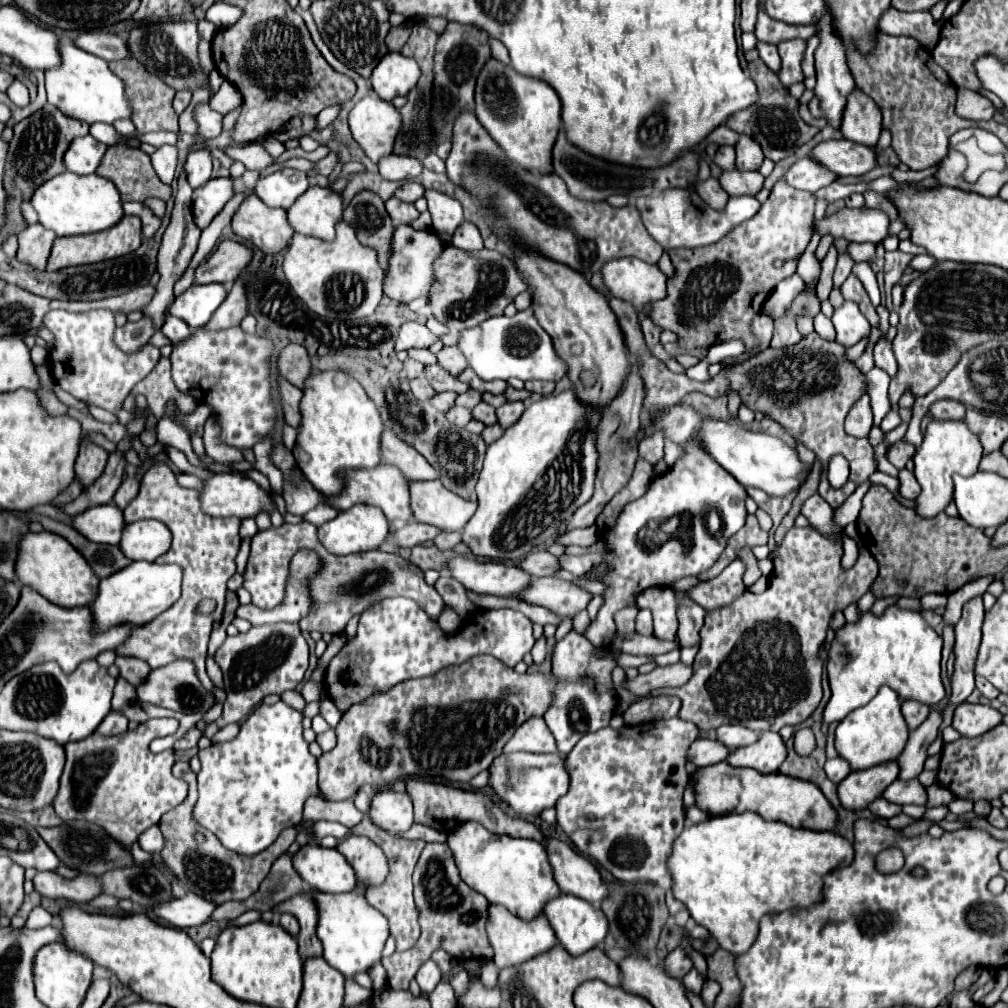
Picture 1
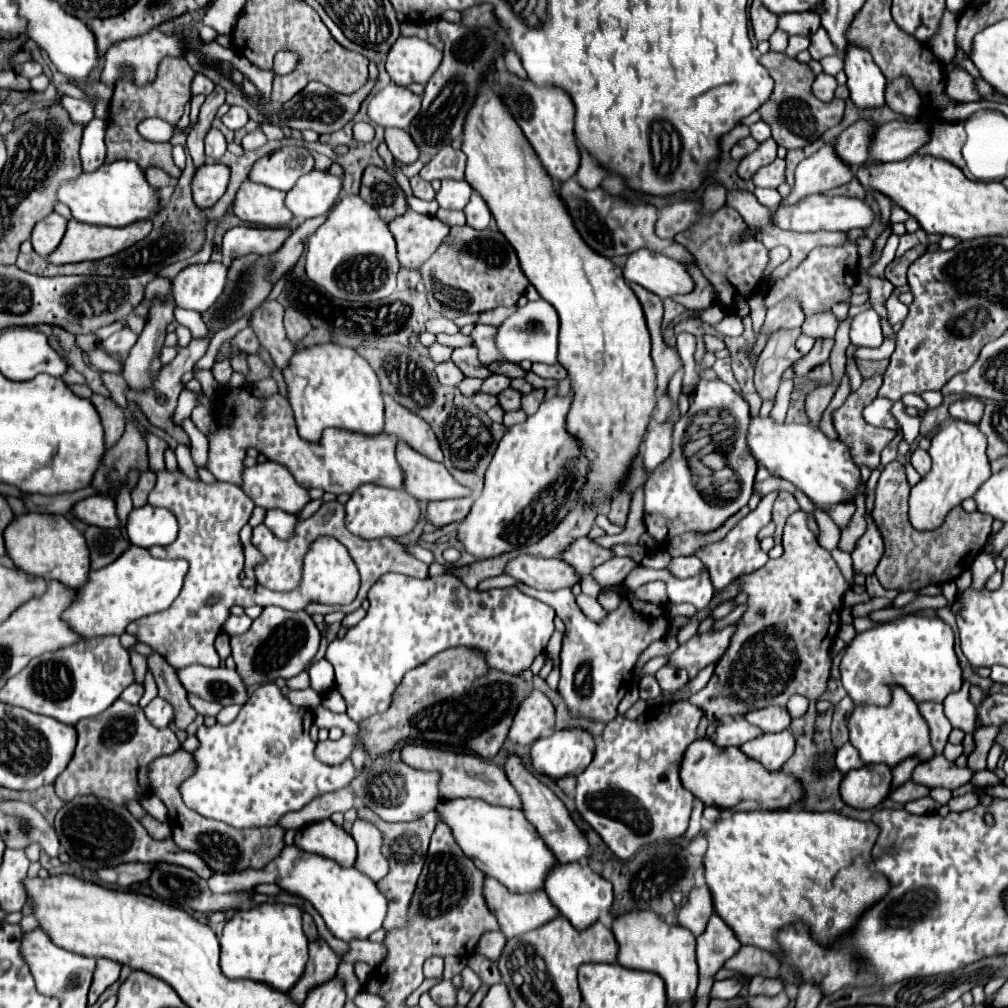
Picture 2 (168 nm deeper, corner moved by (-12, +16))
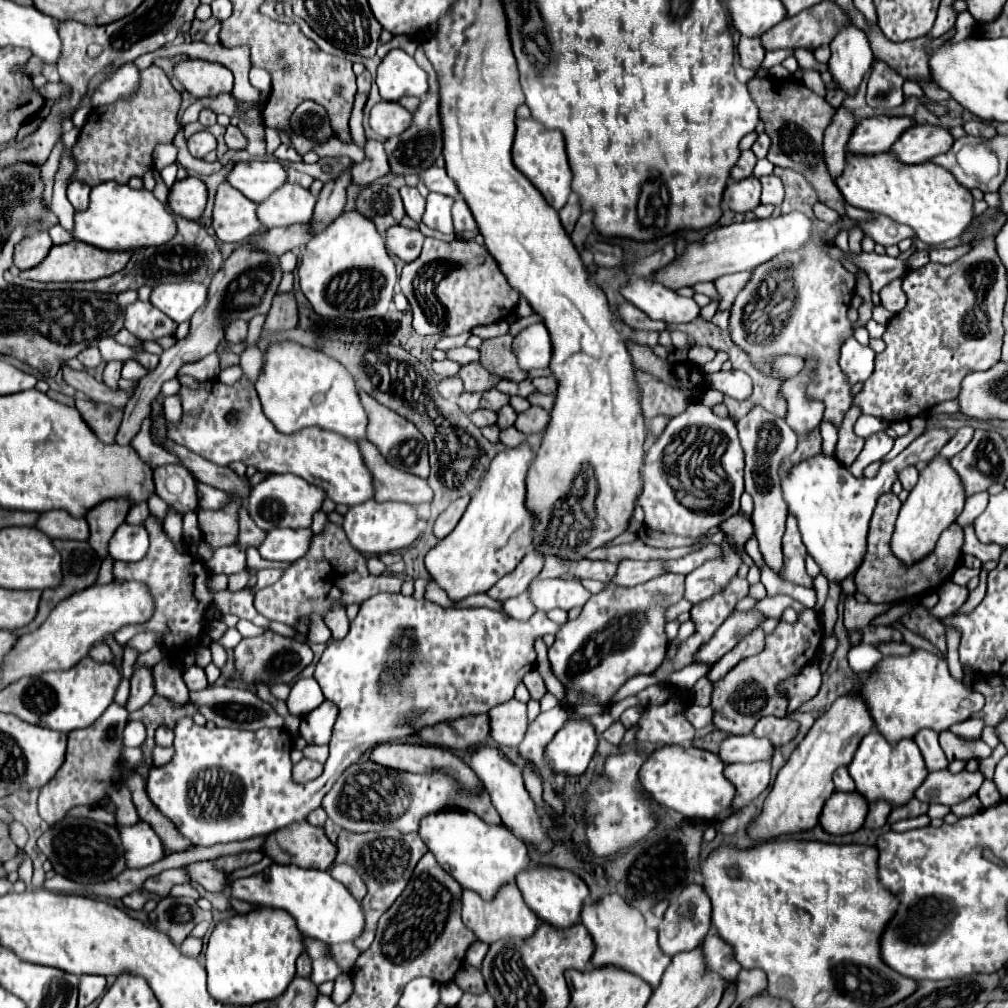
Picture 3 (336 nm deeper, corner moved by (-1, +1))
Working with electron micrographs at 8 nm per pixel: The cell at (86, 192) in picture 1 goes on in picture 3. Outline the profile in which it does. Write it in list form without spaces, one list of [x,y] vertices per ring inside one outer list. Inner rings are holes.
[[[105,181],[91,189],[91,201],[85,211],[75,211],[73,237],[107,251],[133,251],[167,243],[175,235],[175,219],[151,191],[131,189],[117,181]]]

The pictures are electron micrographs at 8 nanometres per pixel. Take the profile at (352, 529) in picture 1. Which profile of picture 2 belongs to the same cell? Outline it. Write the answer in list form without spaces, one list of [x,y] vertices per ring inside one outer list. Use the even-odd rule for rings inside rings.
[[[378,484],[360,486],[346,502],[346,528],[362,538],[400,538],[414,530],[422,512],[414,496],[404,490],[392,490]]]

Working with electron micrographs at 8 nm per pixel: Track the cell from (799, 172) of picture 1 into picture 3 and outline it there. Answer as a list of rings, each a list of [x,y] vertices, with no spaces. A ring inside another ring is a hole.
[[[869,117],[857,123],[845,147],[847,155],[879,155],[885,153],[897,137],[913,125],[905,117]]]

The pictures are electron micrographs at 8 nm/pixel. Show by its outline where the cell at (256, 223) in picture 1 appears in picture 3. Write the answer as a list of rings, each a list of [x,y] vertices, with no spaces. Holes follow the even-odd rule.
[[[221,183],[217,189],[213,227],[225,243],[241,243],[263,231],[263,223],[257,217],[257,203],[249,201],[229,183]]]

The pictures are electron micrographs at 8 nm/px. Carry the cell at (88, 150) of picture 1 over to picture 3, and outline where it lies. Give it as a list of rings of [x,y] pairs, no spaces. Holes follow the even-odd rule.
[[[73,179],[73,181],[69,183],[69,187],[67,187],[67,199],[71,201],[71,205],[73,205],[77,211],[81,211],[81,209],[85,209],[85,207],[89,205],[89,191],[91,191],[89,185]]]

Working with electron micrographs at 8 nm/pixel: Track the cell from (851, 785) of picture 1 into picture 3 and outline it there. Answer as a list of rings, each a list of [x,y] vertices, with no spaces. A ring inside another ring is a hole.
[[[835,791],[823,805],[819,823],[831,835],[855,833],[865,823],[867,811],[869,811],[869,803],[859,791],[851,791],[851,793]]]

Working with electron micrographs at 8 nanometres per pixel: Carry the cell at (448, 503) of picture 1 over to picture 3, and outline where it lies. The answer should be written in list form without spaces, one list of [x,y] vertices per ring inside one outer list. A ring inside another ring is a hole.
[[[363,439],[359,447],[365,465],[373,471],[373,477],[377,479],[375,501],[403,501],[409,505],[433,501],[433,489],[429,487],[427,479],[421,479],[387,463],[385,457],[381,457],[381,453],[377,451],[377,447],[373,447],[373,443],[369,443],[367,439]]]

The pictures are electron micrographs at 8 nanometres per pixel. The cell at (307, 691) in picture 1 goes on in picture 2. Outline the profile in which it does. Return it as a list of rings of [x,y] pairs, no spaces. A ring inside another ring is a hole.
[[[328,660],[312,662],[308,674],[310,674],[310,688],[316,690],[318,694],[326,694],[328,690],[334,688],[334,670]]]

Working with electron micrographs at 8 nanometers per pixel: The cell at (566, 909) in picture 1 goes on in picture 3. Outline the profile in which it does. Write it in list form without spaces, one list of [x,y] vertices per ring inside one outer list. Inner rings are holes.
[[[531,867],[529,871],[521,871],[521,875],[517,875],[517,887],[521,889],[529,909],[541,921],[557,929],[569,929],[577,925],[581,919],[581,909],[589,897],[589,887],[583,879],[579,879],[571,871],[563,871],[557,867]]]

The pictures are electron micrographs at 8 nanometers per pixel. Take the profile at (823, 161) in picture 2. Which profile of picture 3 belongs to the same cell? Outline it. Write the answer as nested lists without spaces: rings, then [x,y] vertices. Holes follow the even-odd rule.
[[[839,107],[831,125],[825,131],[823,141],[823,153],[825,153],[825,165],[833,179],[837,179],[845,167],[845,143],[849,141],[849,135],[855,127],[855,119],[851,111]]]

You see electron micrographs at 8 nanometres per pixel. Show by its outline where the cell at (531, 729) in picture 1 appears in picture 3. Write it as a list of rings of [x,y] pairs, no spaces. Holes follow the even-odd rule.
[[[511,699],[509,703],[501,703],[489,711],[491,717],[491,739],[501,747],[517,747],[529,727],[527,721],[527,705]]]

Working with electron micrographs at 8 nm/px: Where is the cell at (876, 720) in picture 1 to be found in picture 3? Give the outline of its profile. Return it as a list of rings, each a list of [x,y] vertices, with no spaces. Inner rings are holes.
[[[875,729],[863,737],[847,769],[857,785],[857,791],[861,791],[869,803],[877,799],[887,799],[893,807],[907,803],[913,797],[913,791],[925,781],[925,775],[929,773],[921,759],[921,751],[913,739],[901,739],[897,745],[891,745]]]

